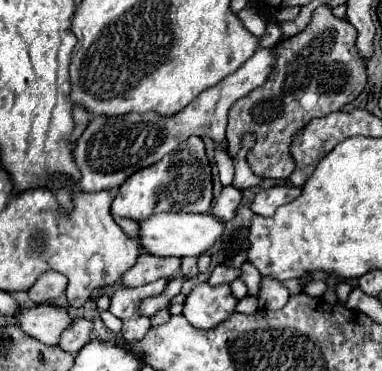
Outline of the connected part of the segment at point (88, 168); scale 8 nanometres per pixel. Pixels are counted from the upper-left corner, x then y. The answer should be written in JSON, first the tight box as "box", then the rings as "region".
{"box":[74,47,274,191],"region":[[[274,47],[258,49],[238,71],[222,79],[212,89],[206,89],[190,105],[172,117],[160,117],[158,113],[126,113],[120,117],[94,117],[86,131],[80,135],[74,147],[74,159],[82,173],[82,179],[76,183],[80,191],[102,191],[118,189],[132,173],[160,161],[166,153],[176,149],[182,141],[192,135],[212,137],[217,144],[225,139],[228,109],[240,99],[246,97],[252,89],[262,85],[274,65]]]}

